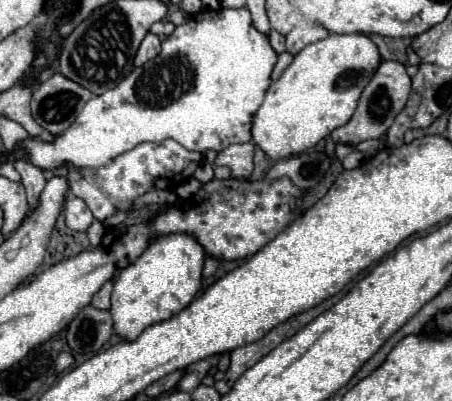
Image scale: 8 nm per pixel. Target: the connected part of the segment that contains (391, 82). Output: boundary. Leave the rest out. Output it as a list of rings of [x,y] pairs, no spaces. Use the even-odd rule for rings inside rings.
[[[384,60],[380,62],[378,70],[374,72],[370,84],[364,88],[358,108],[354,112],[354,116],[340,128],[336,128],[332,132],[334,142],[344,142],[344,144],[358,144],[362,140],[370,140],[370,138],[380,138],[394,122],[394,118],[398,116],[398,112],[404,108],[408,96],[410,96],[410,76],[406,74],[404,64],[396,62],[396,60]]]

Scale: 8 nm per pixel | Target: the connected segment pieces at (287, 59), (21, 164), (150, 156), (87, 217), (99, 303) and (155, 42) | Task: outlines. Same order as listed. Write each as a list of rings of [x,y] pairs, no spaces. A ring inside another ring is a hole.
[[[282,52],[282,54],[278,56],[278,62],[276,62],[274,72],[272,72],[272,80],[276,80],[276,78],[284,72],[284,68],[292,62],[292,58],[294,58],[294,54],[290,54],[290,52]]]
[[[18,160],[18,162],[14,162],[14,166],[16,166],[16,170],[18,170],[20,176],[22,176],[22,184],[24,184],[24,188],[26,188],[28,204],[30,204],[30,212],[32,212],[32,210],[36,210],[38,204],[40,204],[40,194],[42,194],[44,186],[46,186],[46,178],[44,178],[44,174],[42,174],[40,168],[32,166],[32,164],[26,162],[26,160]]]
[[[164,140],[160,144],[144,142],[144,144],[138,144],[136,148],[120,154],[118,158],[114,158],[110,166],[102,166],[94,174],[94,180],[112,200],[132,202],[150,190],[176,188],[178,184],[182,184],[184,180],[188,180],[194,174],[194,170],[200,166],[200,160],[202,160],[200,152],[190,152],[174,140]]]
[[[68,198],[66,206],[64,206],[64,216],[66,216],[66,226],[70,230],[78,230],[78,232],[86,232],[90,228],[90,224],[94,222],[92,212],[82,198]]]
[[[106,282],[100,292],[92,298],[92,306],[98,310],[110,310],[110,292],[112,292],[112,282]]]
[[[146,34],[146,38],[142,40],[142,44],[140,44],[140,48],[138,48],[138,54],[136,54],[136,58],[134,58],[134,64],[136,64],[136,66],[142,66],[142,64],[146,64],[148,60],[156,58],[158,52],[160,52],[160,38],[158,38],[156,34]]]

